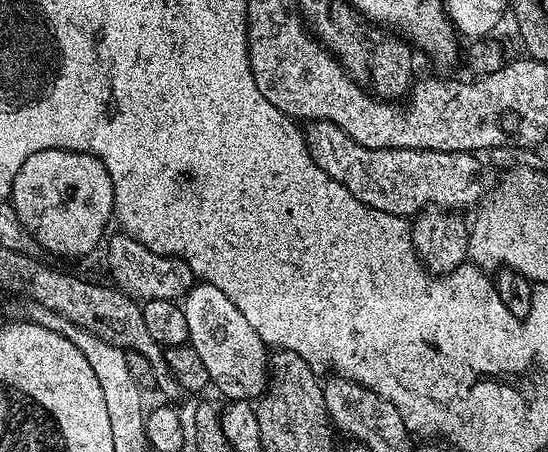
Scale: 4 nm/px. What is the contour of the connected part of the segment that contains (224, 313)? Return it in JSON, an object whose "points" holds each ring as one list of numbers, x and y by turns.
{"points":[[195,282,194,288,186,294,186,298,181,300,184,309,184,318,188,321,189,345,196,349,196,354,204,360,204,366,208,369,208,377,211,384,225,398,230,401,254,401,265,392,268,382,268,344,244,321,244,313,216,289,216,285,211,283]]}

